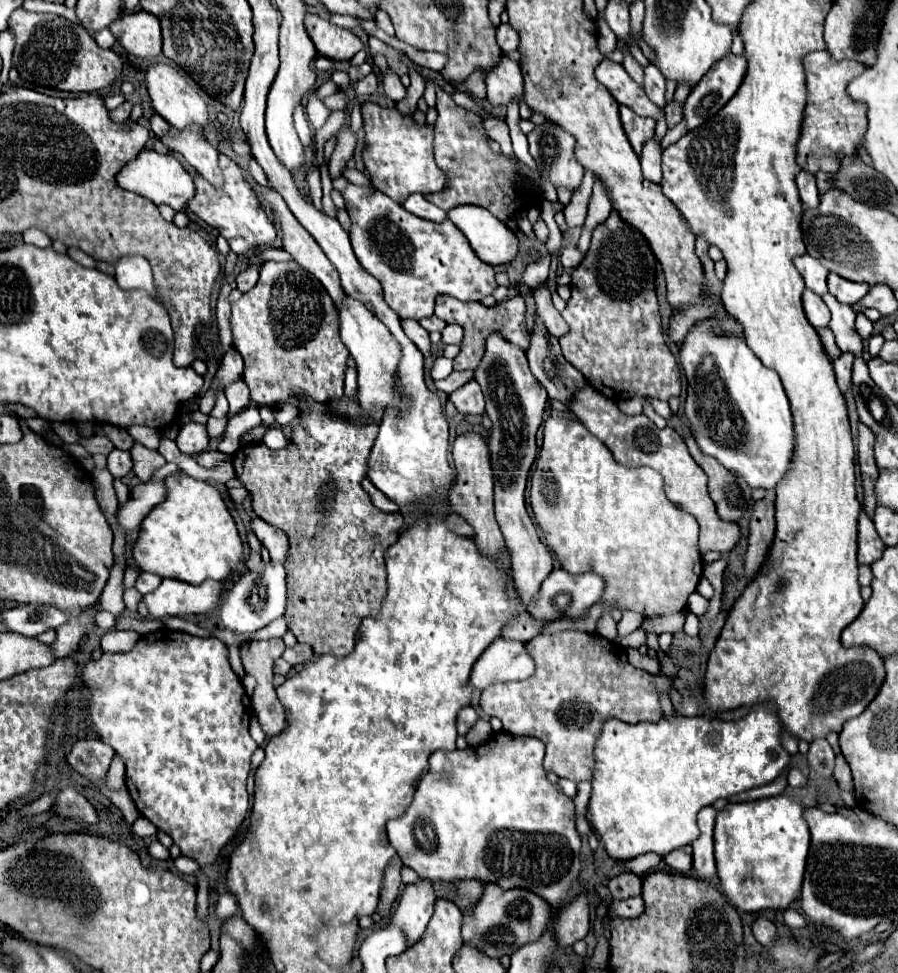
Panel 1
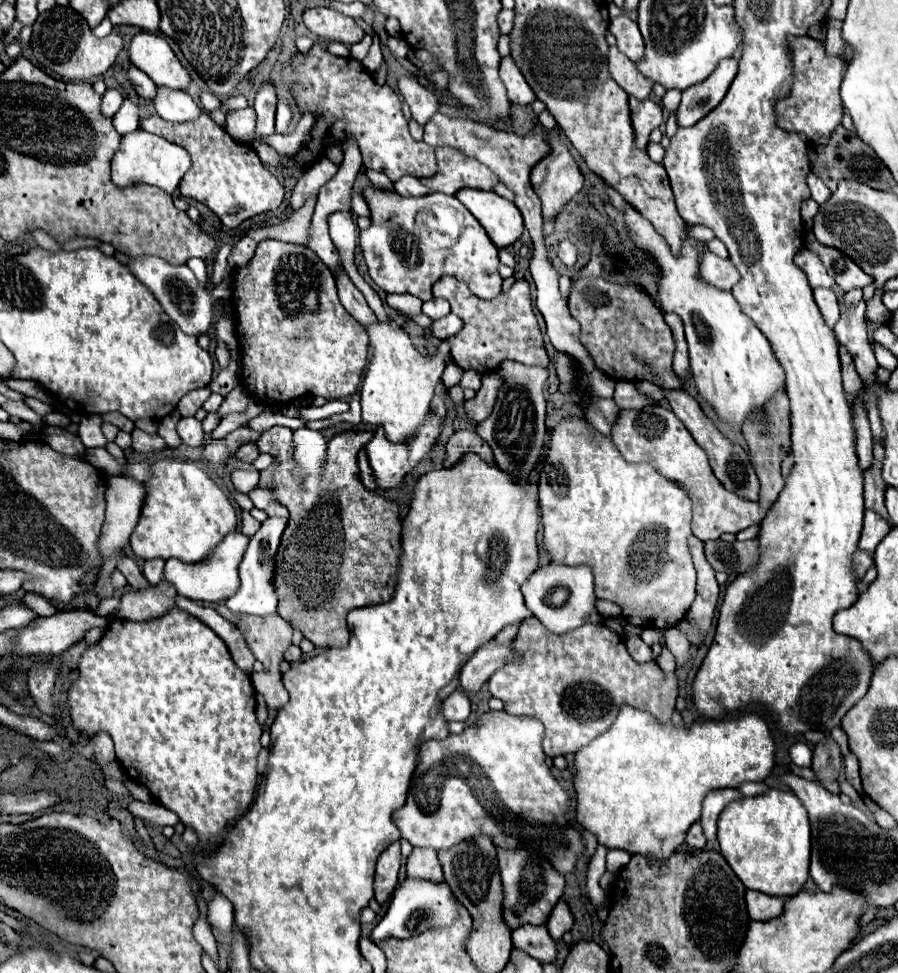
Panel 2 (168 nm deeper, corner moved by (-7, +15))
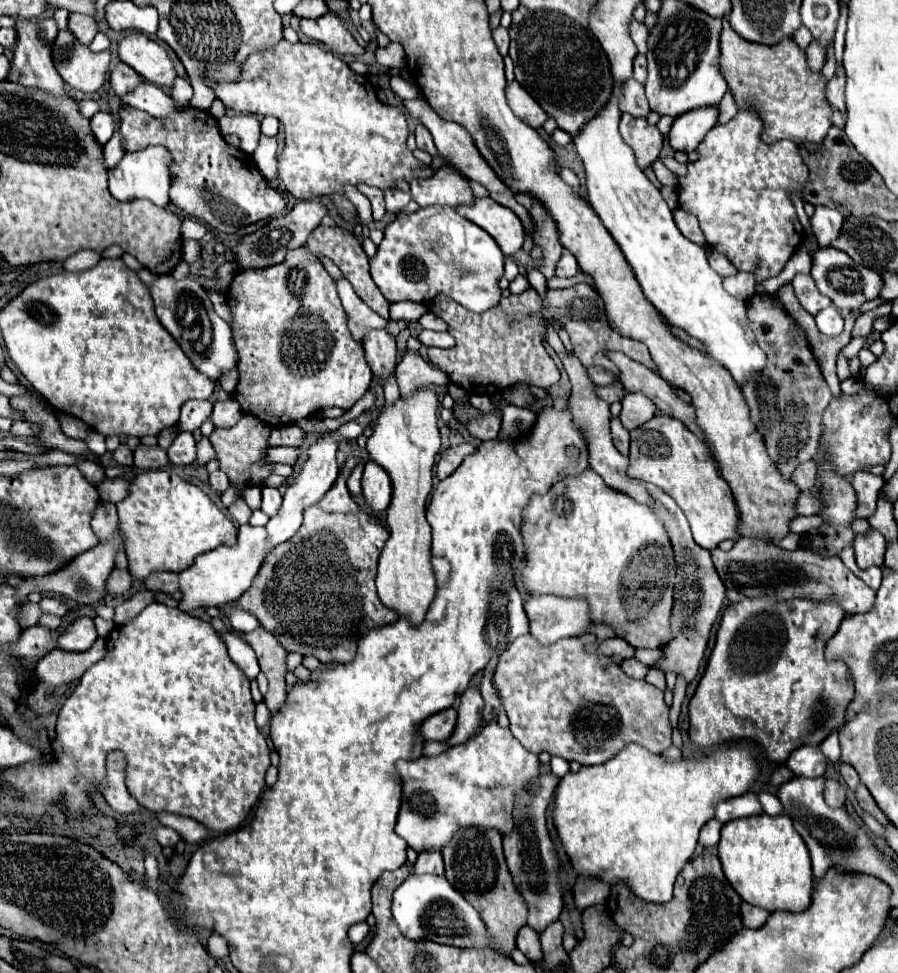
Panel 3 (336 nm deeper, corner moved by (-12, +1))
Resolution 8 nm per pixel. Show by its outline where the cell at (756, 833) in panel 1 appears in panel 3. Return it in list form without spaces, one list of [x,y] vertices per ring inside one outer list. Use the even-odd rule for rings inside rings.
[[[757,814],[731,820],[723,824],[717,848],[725,878],[745,902],[769,912],[803,912],[809,908],[813,884],[809,850],[797,830],[793,830],[793,822],[787,814]]]

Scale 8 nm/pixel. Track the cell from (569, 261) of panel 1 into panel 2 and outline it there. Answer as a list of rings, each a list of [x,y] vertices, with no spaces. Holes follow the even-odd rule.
[[[568,240],[560,242],[560,246],[558,246],[558,258],[560,258],[562,264],[566,264],[568,268],[572,268],[576,264],[576,248]]]

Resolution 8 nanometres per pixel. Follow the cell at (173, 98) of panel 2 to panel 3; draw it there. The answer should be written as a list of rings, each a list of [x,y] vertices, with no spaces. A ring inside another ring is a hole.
[[[143,82],[143,86],[139,86],[135,92],[121,96],[121,100],[123,100],[123,104],[143,110],[155,118],[169,118],[169,114],[189,108],[189,104],[179,104],[167,92],[163,92],[161,88],[157,88],[149,82]]]

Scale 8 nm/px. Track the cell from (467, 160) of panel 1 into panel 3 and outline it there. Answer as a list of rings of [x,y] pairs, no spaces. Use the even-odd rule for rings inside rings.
[[[441,166],[433,178],[413,180],[411,196],[419,206],[443,204],[455,208],[459,204],[473,204],[475,200],[469,180],[451,166]]]

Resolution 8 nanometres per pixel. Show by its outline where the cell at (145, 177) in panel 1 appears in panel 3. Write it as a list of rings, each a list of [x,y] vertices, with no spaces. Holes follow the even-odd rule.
[[[149,146],[139,152],[125,152],[123,160],[109,170],[109,190],[117,200],[147,198],[157,206],[167,206],[169,188],[173,182],[171,164],[173,164],[173,158],[169,158],[169,150],[165,150],[163,146]]]

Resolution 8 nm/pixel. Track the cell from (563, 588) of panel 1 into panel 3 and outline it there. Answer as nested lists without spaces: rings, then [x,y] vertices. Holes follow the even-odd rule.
[[[551,594],[531,596],[525,602],[529,616],[529,632],[543,644],[561,638],[583,636],[593,626],[585,598],[559,598]]]

